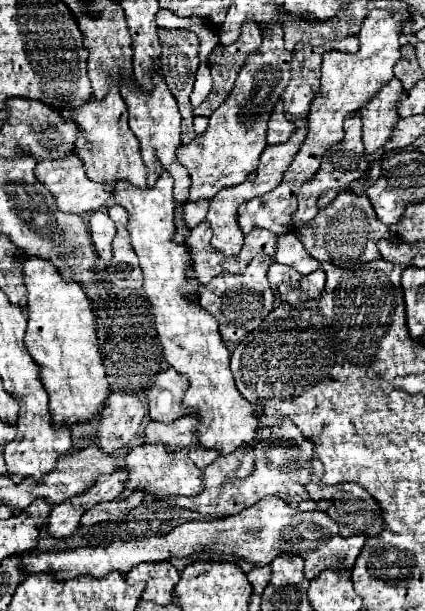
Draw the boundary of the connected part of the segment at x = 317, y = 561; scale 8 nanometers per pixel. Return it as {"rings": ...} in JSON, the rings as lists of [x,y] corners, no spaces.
{"rings":[[[264,497],[256,505],[236,515],[230,515],[220,521],[188,521],[174,527],[164,537],[150,537],[142,541],[116,541],[100,547],[76,547],[68,551],[26,551],[22,555],[22,569],[26,573],[56,573],[58,579],[72,579],[78,575],[104,577],[110,571],[128,573],[134,565],[142,561],[168,561],[174,557],[188,557],[194,551],[212,549],[216,553],[234,553],[256,565],[268,565],[280,553],[292,553],[304,557],[306,579],[314,579],[318,571],[326,567],[338,569],[338,559],[344,559],[342,565],[352,569],[360,549],[364,547],[362,535],[352,535],[348,539],[340,537],[338,525],[324,511],[298,511],[292,509],[286,501],[278,497]]]}

